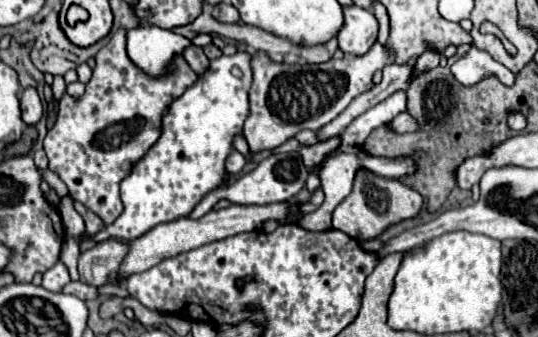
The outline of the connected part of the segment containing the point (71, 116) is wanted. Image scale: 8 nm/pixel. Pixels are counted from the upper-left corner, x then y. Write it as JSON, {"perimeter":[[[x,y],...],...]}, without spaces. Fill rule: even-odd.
{"perimeter":[[[119,28],[111,40],[97,52],[93,78],[81,98],[63,94],[55,126],[43,140],[49,158],[49,170],[69,188],[73,200],[91,208],[109,226],[121,214],[119,182],[131,172],[131,166],[157,142],[161,116],[169,104],[197,80],[185,58],[177,54],[171,68],[155,78],[139,70],[125,50],[127,28]],[[149,80],[149,82],[145,82]]]}

